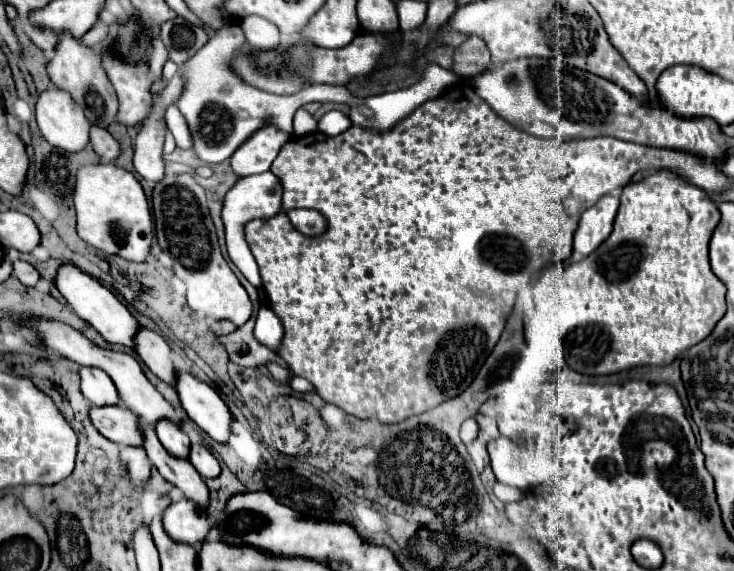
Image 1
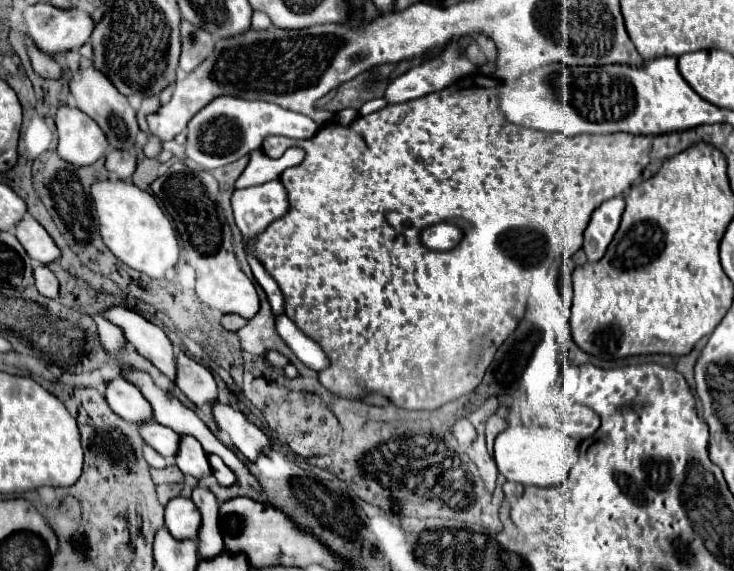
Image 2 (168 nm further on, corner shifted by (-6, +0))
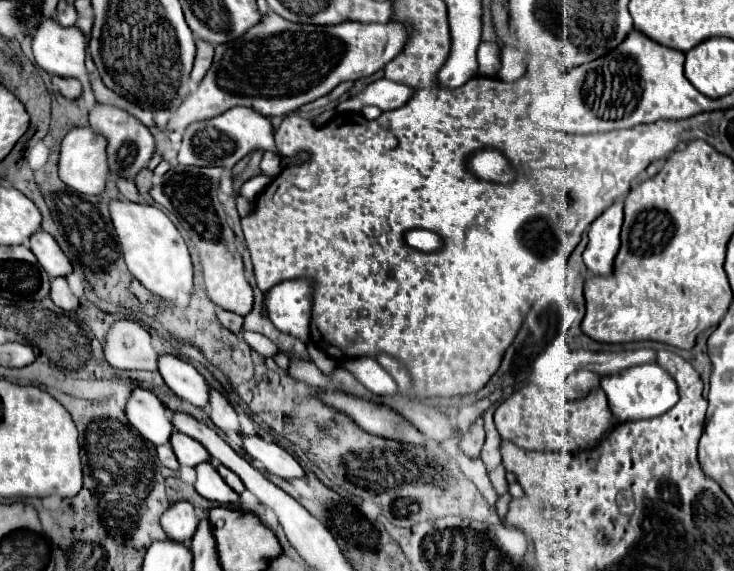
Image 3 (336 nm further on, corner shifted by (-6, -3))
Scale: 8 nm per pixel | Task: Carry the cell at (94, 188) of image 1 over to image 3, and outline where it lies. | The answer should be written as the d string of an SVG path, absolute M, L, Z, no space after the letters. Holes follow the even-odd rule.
M126 200L110 202L110 214L128 270L142 282L146 290L168 302L176 302L178 294L192 296L194 268L192 268L190 252L176 226L170 222L170 218L154 206L134 204Z

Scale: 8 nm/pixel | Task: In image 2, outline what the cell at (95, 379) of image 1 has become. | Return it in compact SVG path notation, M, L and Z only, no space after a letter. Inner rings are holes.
M124 377L110 379L106 385L104 397L106 397L110 409L116 411L126 421L144 423L150 419L150 403Z

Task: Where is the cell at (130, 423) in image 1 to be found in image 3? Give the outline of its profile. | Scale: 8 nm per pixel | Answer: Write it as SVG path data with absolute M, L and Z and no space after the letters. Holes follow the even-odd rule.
M174 432L170 438L170 444L178 456L180 466L192 466L194 468L202 462L212 462L210 452L200 442L194 442L194 438L190 438L182 432Z

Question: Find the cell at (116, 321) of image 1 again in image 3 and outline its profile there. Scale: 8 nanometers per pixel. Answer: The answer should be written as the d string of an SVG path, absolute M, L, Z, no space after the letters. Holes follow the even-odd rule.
M162 354L158 360L158 368L160 368L164 382L170 386L170 390L178 398L182 398L198 408L208 406L210 386L204 380L204 376L190 362L184 362L176 356Z

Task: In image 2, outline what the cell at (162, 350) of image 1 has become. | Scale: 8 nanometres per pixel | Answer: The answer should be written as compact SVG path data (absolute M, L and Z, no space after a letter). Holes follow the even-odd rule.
M176 351L176 381L178 389L196 405L208 405L214 403L218 393L216 393L216 381L212 373L190 359L184 351Z

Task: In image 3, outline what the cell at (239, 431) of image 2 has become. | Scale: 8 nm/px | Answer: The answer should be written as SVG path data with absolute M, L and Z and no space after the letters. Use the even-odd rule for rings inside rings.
M242 436L242 440L244 440L246 454L250 454L252 460L256 460L270 474L276 474L284 480L304 478L302 466L280 446L270 444L258 436Z

